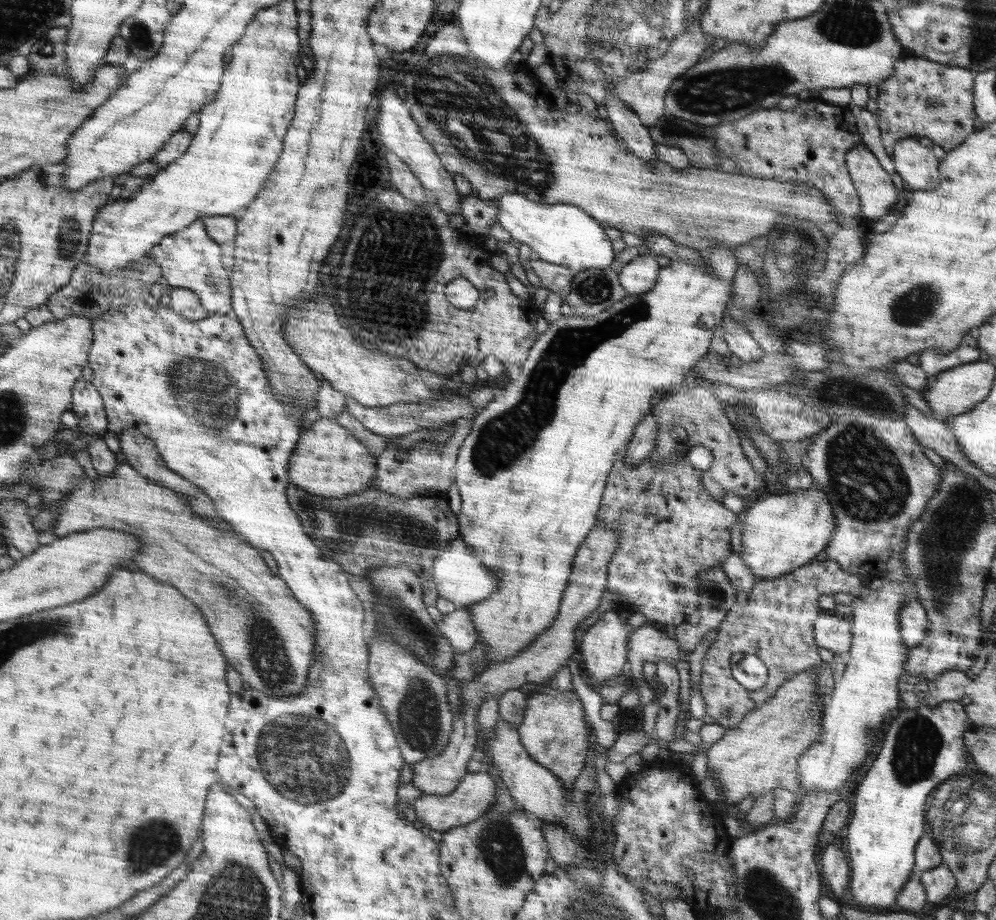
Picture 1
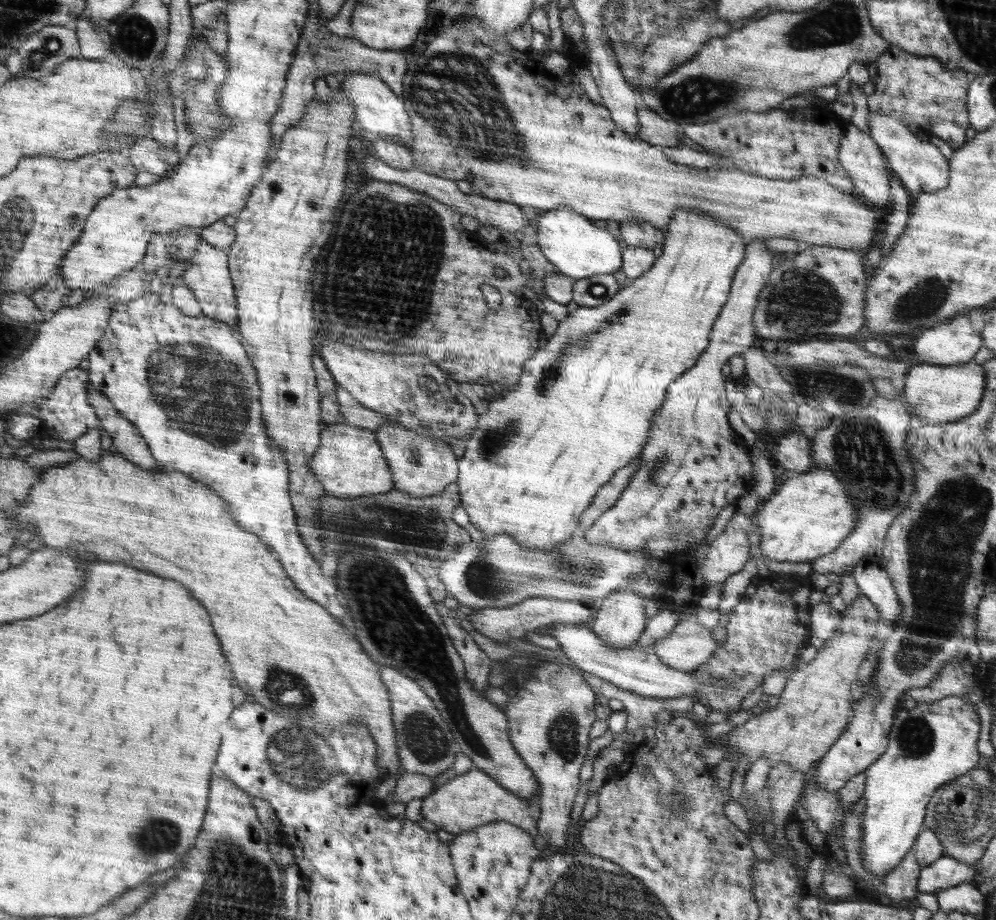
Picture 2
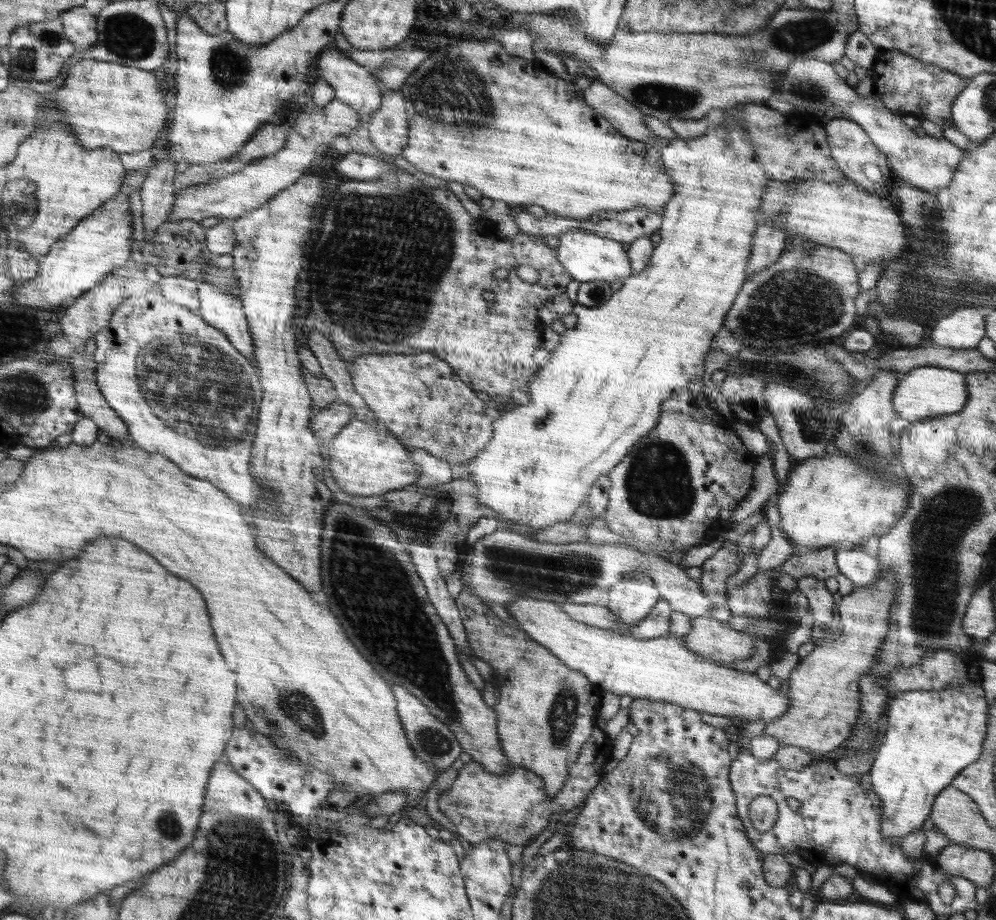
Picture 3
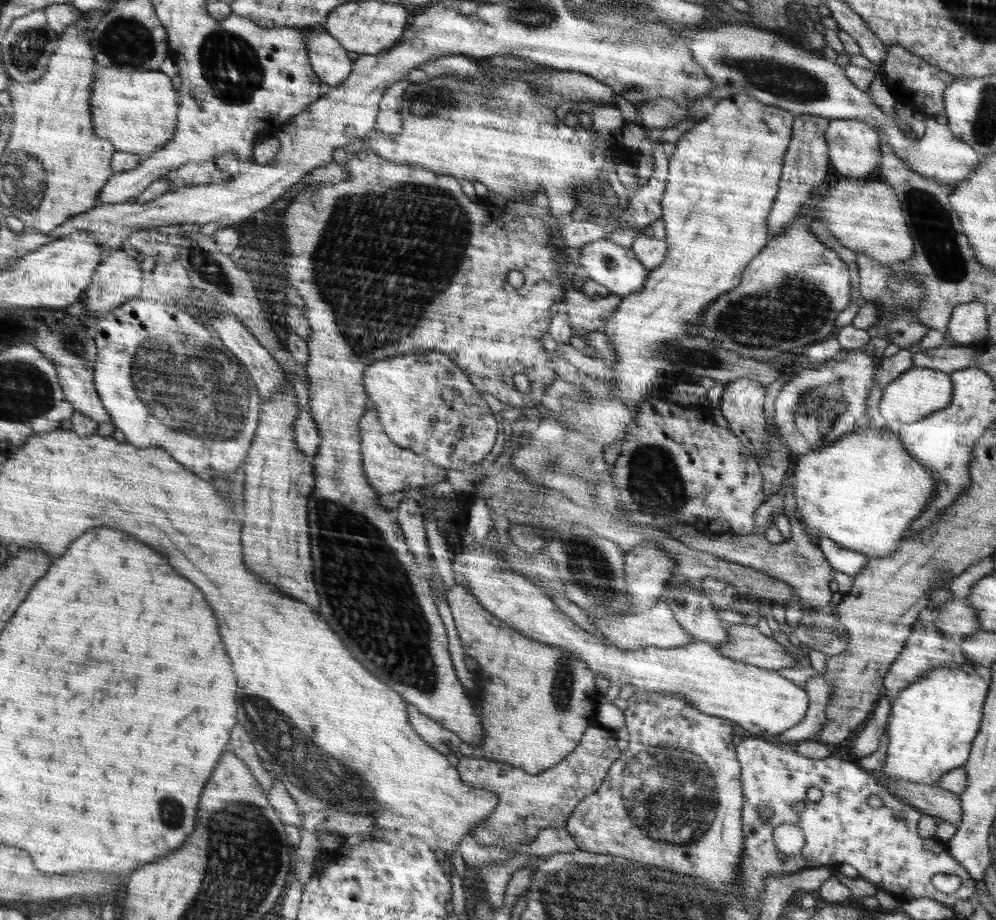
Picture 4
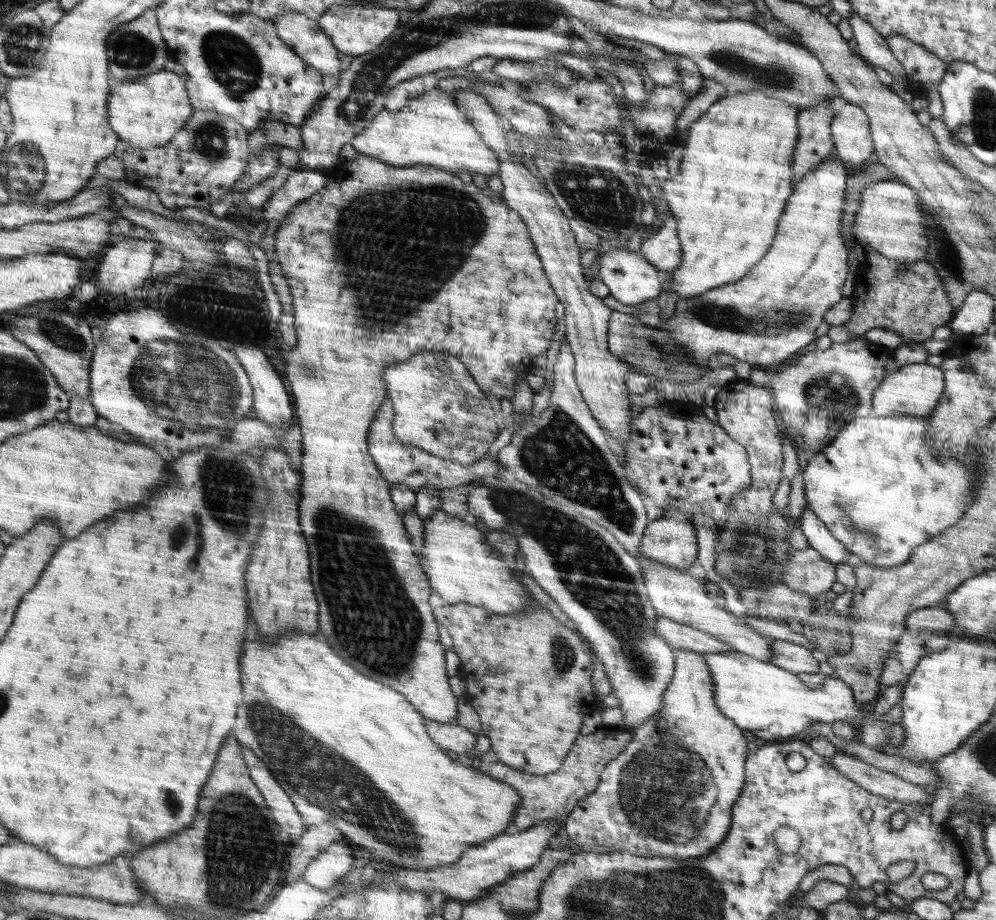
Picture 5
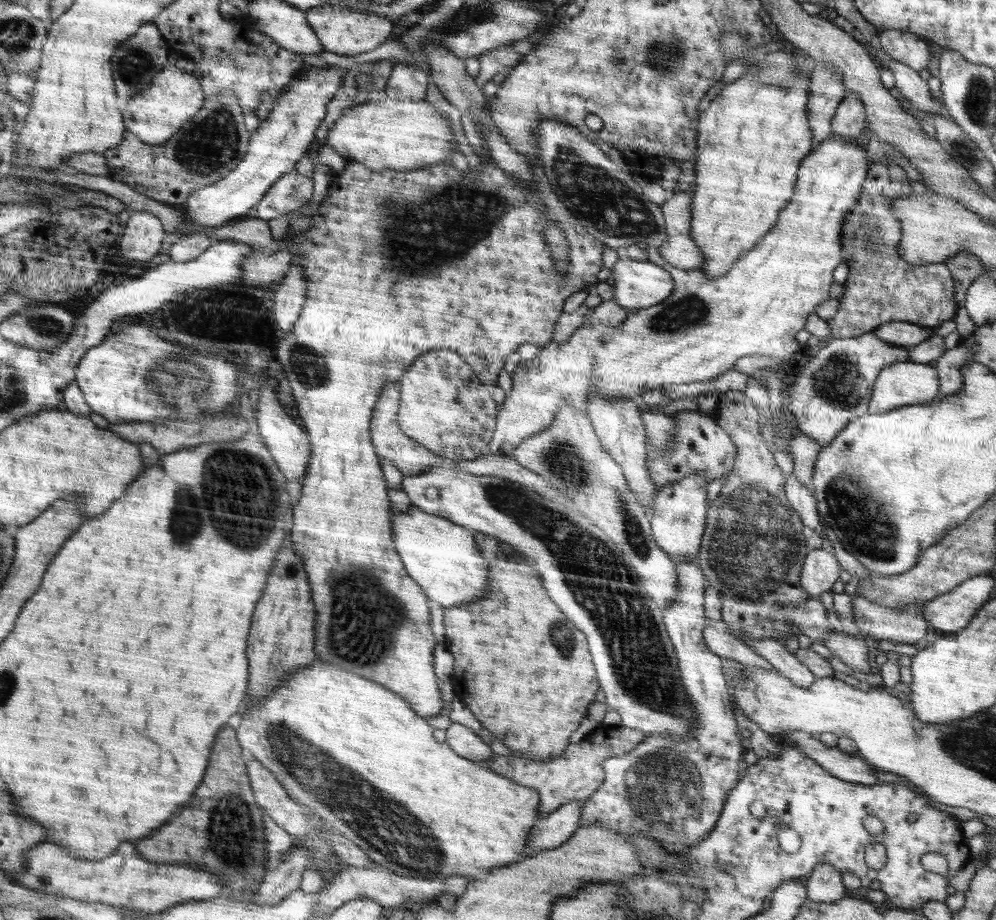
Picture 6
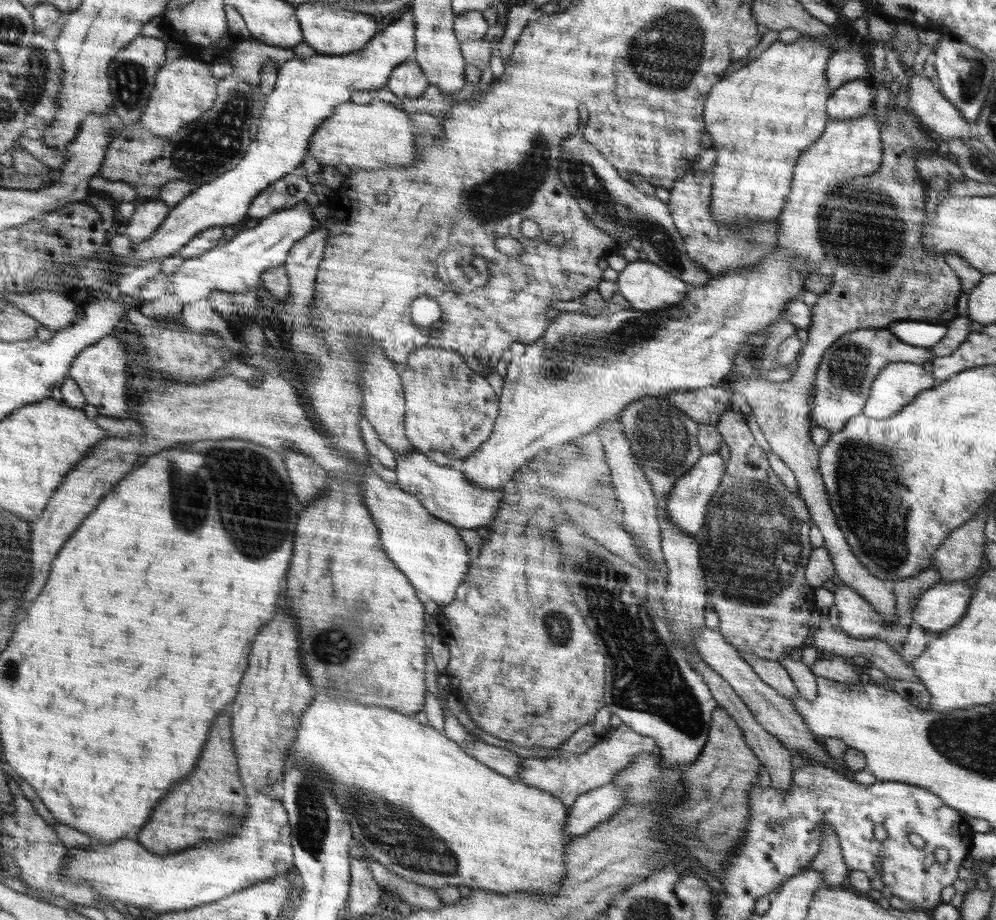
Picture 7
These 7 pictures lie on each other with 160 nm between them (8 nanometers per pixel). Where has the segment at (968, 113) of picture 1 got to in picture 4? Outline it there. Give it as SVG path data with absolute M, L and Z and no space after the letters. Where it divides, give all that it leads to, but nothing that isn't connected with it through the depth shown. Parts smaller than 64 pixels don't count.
M892 45L887 49L886 61L881 66L880 78L884 86L890 90L895 102L909 106L914 111L922 112L931 118L934 115L944 114L944 92L948 86L956 82L956 77L943 72L936 65L924 62L921 56L914 55L907 48Z

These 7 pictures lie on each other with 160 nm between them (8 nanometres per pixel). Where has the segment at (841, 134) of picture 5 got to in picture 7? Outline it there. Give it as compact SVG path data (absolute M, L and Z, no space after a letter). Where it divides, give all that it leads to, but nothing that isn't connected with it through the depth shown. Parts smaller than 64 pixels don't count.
M856 79L842 84L828 98L826 108L829 120L854 120L874 108L874 82Z

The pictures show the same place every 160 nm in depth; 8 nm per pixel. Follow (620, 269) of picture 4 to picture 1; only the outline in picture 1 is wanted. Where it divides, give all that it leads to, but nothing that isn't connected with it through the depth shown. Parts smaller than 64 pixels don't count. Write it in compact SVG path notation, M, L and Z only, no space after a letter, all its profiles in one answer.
M516 193L494 200L498 206L497 222L512 236L512 239L528 244L535 257L552 264L567 266L574 273L588 268L606 268L612 264L612 242L600 228L595 217L582 208L567 203L538 204L527 196Z

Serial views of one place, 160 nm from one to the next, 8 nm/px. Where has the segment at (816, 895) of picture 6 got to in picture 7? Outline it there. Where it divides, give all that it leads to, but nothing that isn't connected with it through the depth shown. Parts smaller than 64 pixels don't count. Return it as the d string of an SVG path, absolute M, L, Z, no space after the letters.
M828 826L821 830L820 850L811 860L812 868L821 872L823 886L828 889L835 889L840 886L847 886L848 870L837 837L833 828Z

